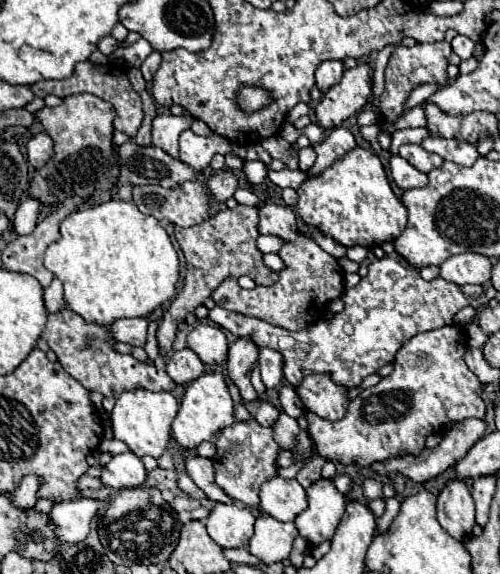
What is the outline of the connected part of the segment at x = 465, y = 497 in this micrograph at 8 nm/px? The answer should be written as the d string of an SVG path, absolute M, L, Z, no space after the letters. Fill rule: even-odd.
M449 479L437 497L437 521L455 539L471 537L475 525L475 505L465 481Z

